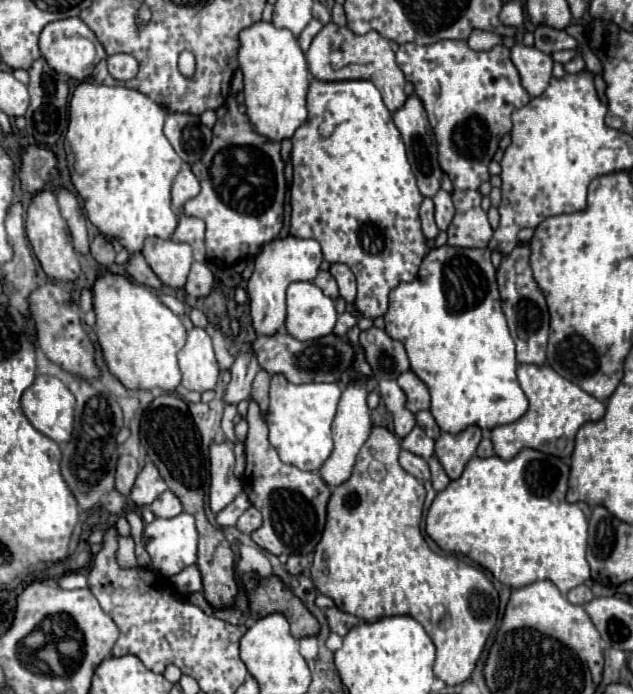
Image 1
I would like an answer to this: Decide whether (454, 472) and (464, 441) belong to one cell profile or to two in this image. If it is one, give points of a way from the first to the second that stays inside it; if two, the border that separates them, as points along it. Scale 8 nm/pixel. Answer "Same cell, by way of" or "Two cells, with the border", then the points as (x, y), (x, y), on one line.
Same cell, by way of (463, 459)

